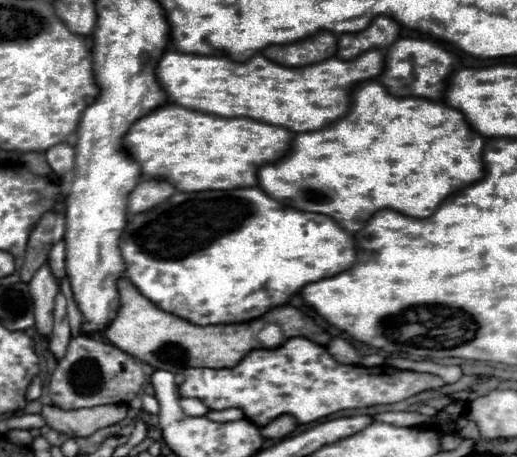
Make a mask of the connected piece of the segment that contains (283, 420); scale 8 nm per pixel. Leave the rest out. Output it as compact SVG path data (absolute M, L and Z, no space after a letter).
M283 415L283 417L277 417L275 421L271 421L269 425L265 425L261 429L261 433L263 433L263 437L269 437L269 439L283 439L283 437L291 435L295 429L297 429L295 417Z

